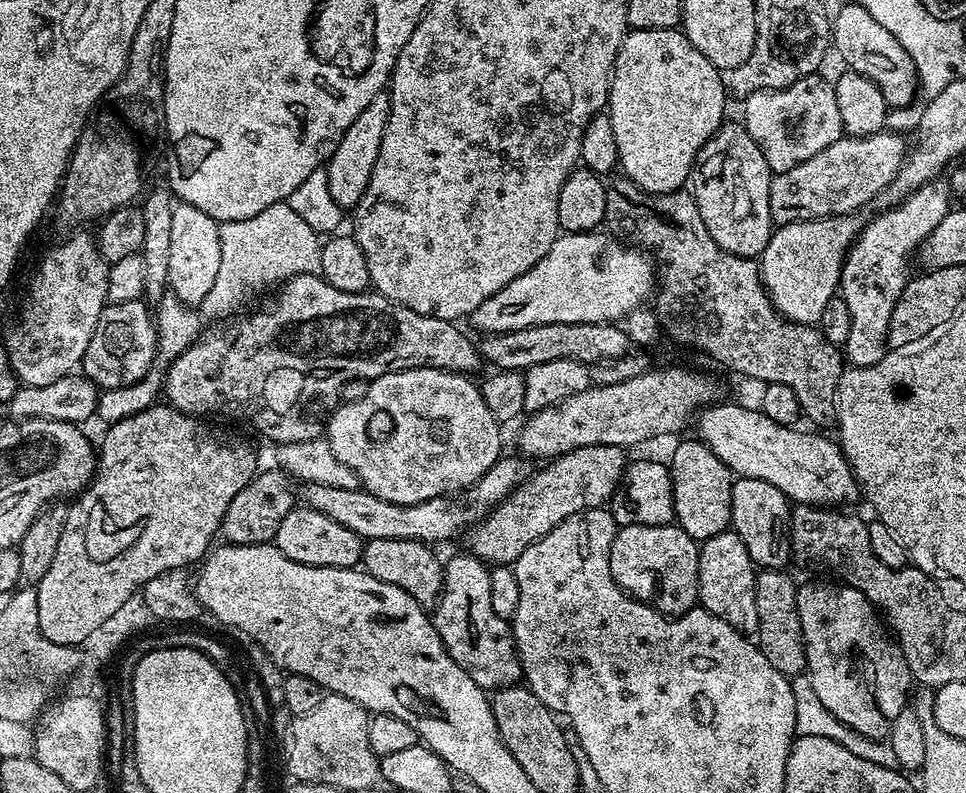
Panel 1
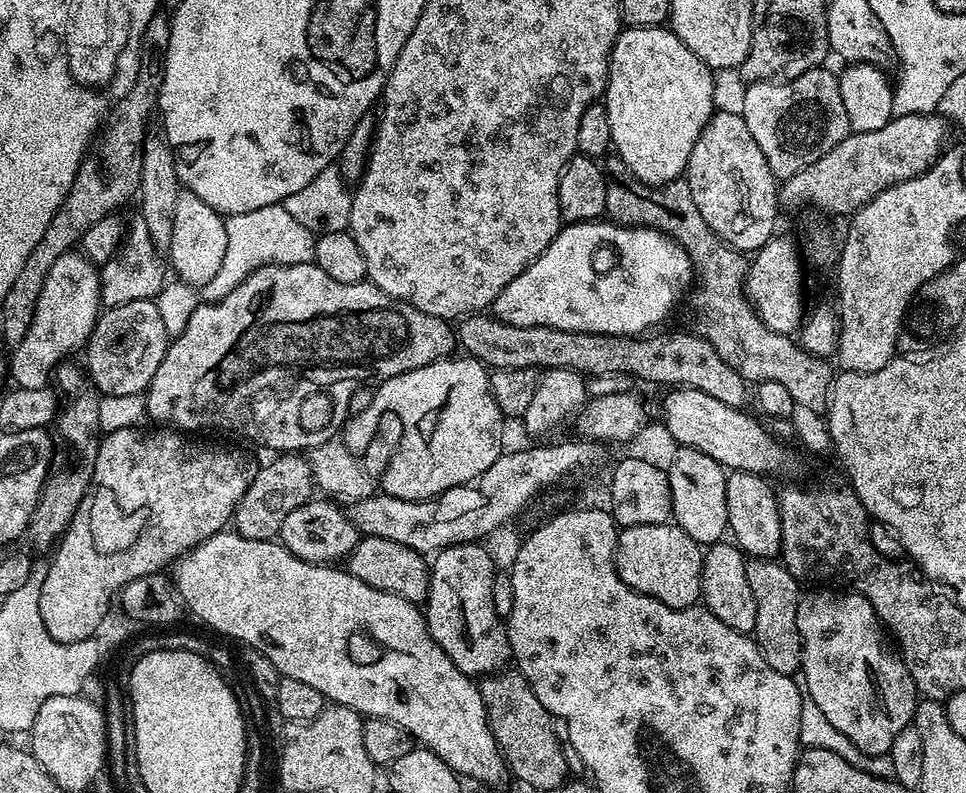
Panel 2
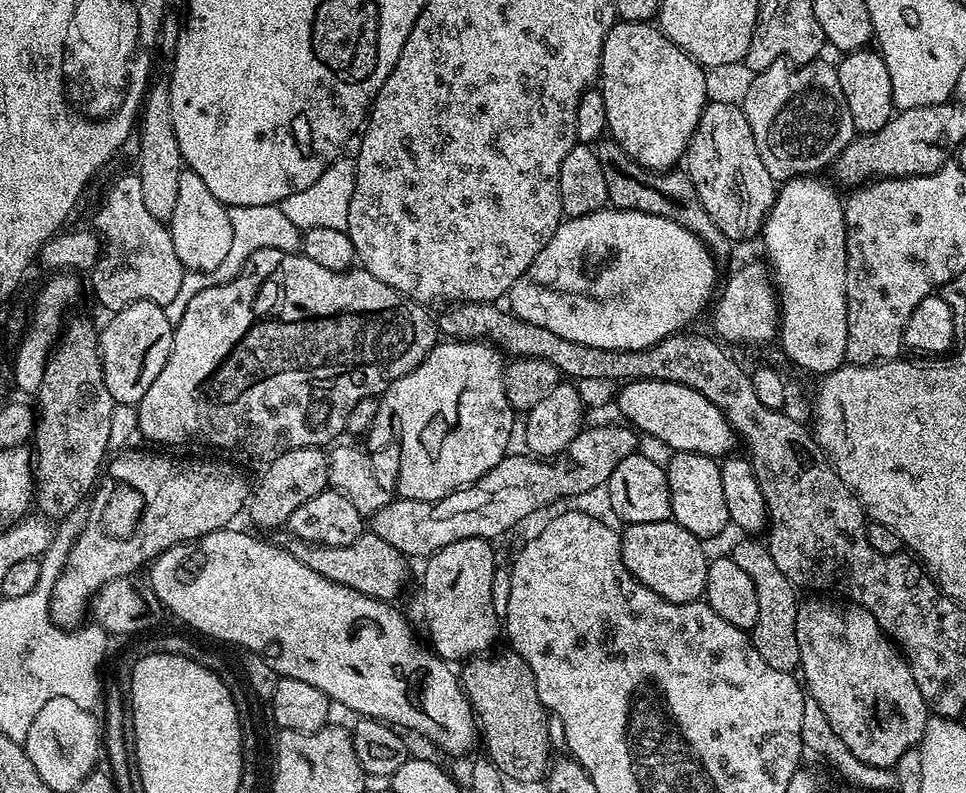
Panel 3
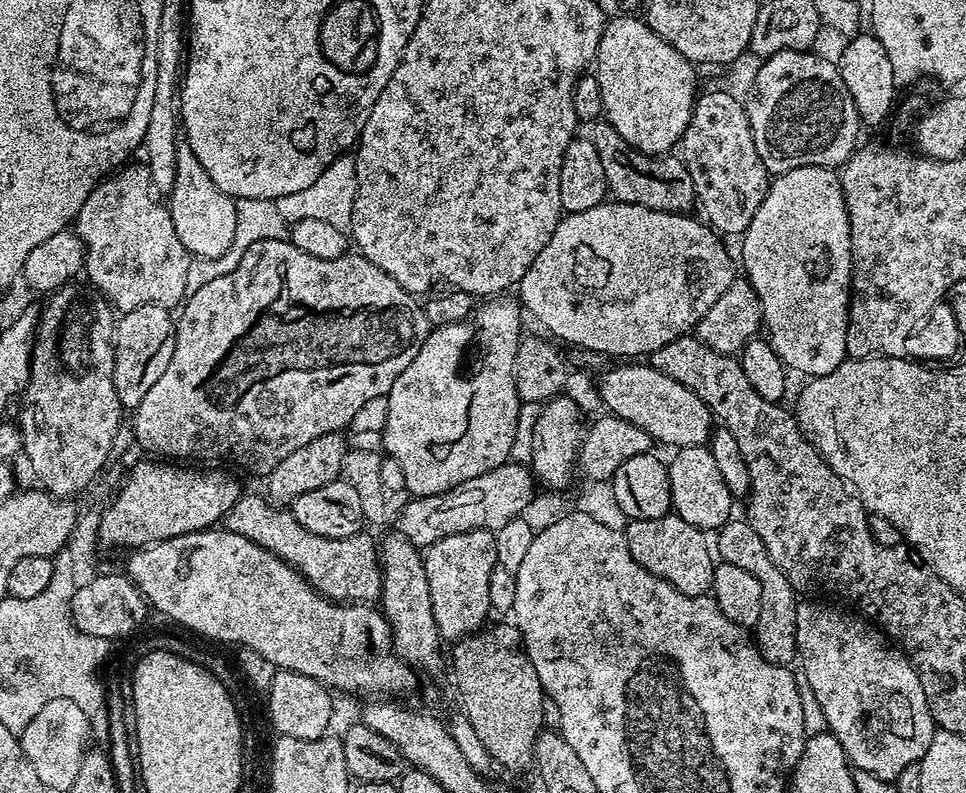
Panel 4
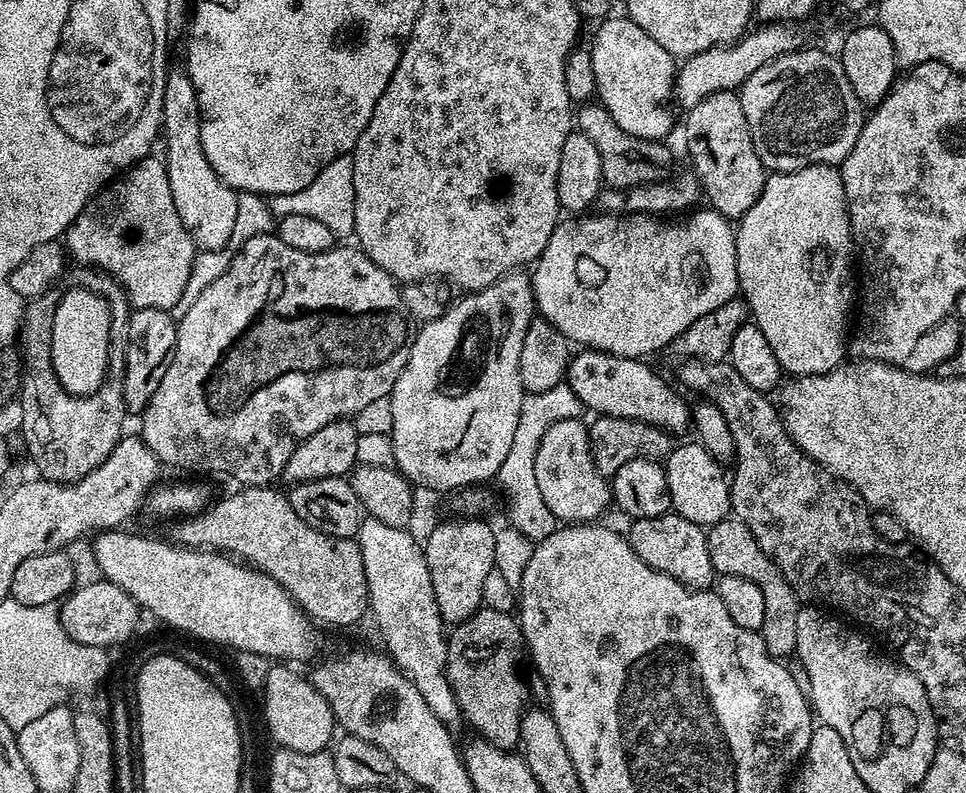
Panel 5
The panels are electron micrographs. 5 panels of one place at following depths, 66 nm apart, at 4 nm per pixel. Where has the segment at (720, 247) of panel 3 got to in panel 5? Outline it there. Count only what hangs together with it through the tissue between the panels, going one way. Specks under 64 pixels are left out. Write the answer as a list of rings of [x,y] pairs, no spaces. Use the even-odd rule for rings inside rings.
[[[588,102],[584,108],[575,113],[575,127],[598,149],[598,158],[602,158],[602,174],[607,187],[627,190],[635,188],[638,184],[651,185],[660,182],[664,175],[672,168],[672,152],[667,148],[667,143],[658,140],[643,140],[634,138],[634,134],[626,134],[614,118],[604,109],[599,102]]]

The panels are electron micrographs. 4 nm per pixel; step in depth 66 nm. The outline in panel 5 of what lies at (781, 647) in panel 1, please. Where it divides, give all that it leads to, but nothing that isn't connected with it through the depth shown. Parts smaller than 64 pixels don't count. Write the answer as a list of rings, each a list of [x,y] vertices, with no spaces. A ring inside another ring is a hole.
[[[720,520],[707,529],[706,535],[713,573],[741,576],[754,582],[754,586],[762,590],[766,614],[762,617],[759,634],[766,642],[766,650],[777,658],[791,657],[798,642],[798,610],[802,606],[801,597],[797,596],[790,582],[786,582],[782,570],[778,570],[775,562],[764,553],[762,546],[758,546],[754,534],[750,534],[750,530],[741,520]]]

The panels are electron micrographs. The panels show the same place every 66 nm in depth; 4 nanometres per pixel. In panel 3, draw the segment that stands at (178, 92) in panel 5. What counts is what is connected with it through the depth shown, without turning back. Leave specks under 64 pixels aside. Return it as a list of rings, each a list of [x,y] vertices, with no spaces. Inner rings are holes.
[[[185,171],[178,178],[178,202],[174,206],[174,214],[170,221],[170,231],[174,242],[174,254],[184,263],[185,269],[201,268],[204,274],[211,273],[230,254],[230,245],[234,243],[234,226],[230,226],[230,214],[228,208],[206,187],[206,182],[198,178],[198,174]]]

